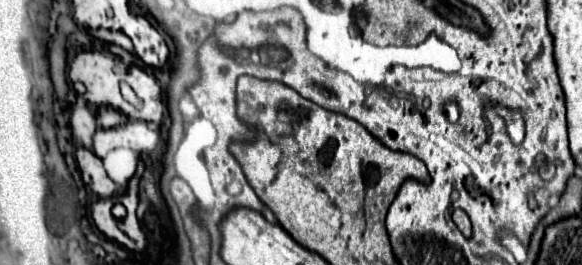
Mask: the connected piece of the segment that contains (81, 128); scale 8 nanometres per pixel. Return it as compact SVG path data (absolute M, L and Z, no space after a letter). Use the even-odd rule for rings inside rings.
M78 96L76 104L72 106L70 126L72 126L74 140L78 140L88 148L92 132L96 131L96 116L92 114L87 102L81 96Z

